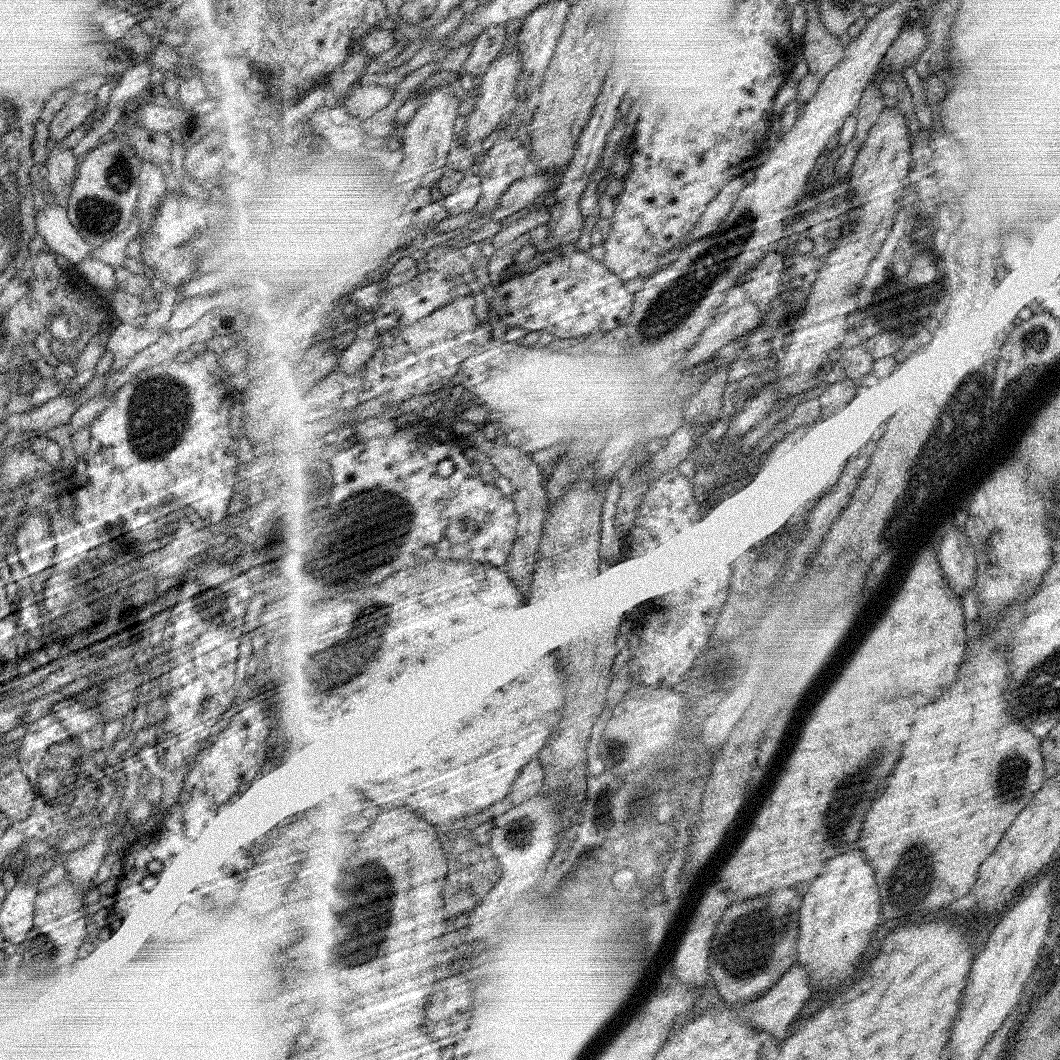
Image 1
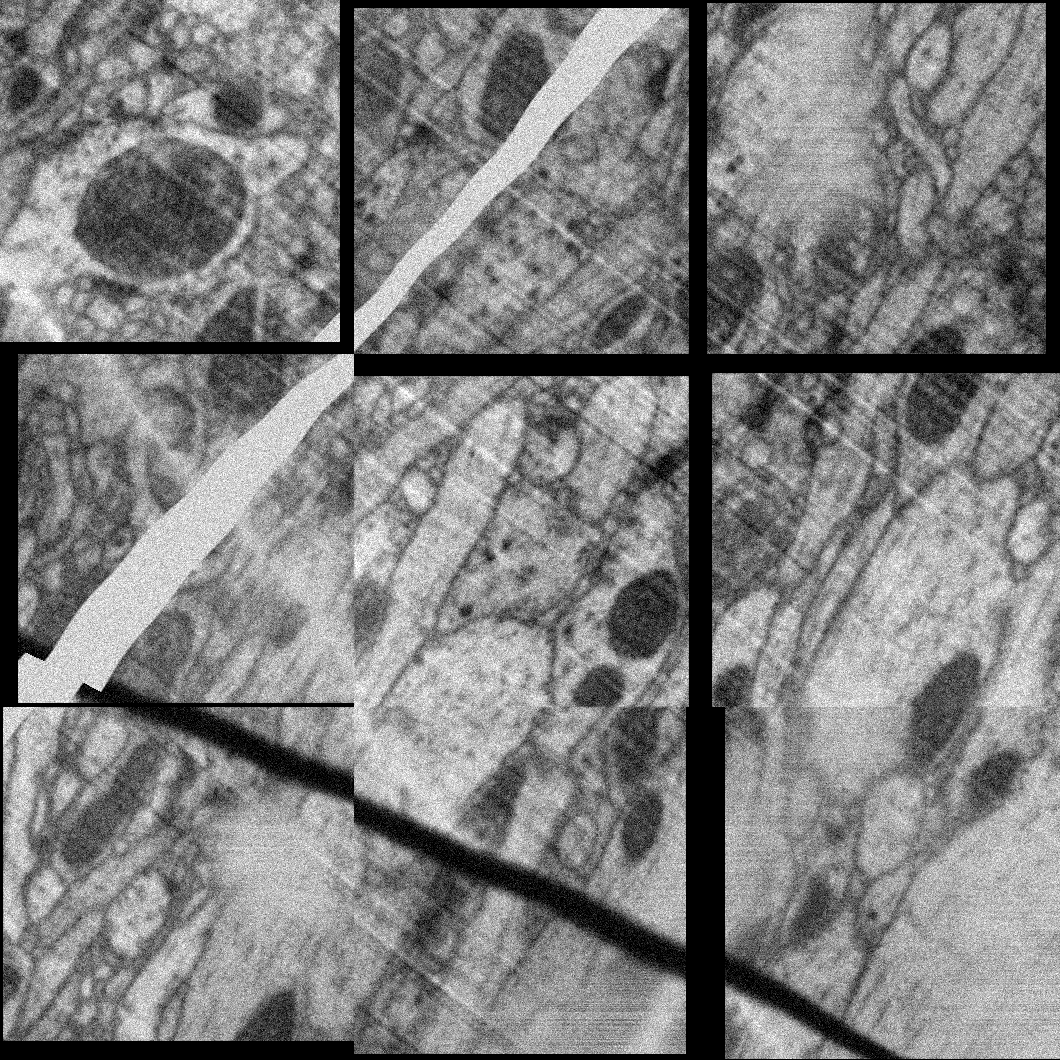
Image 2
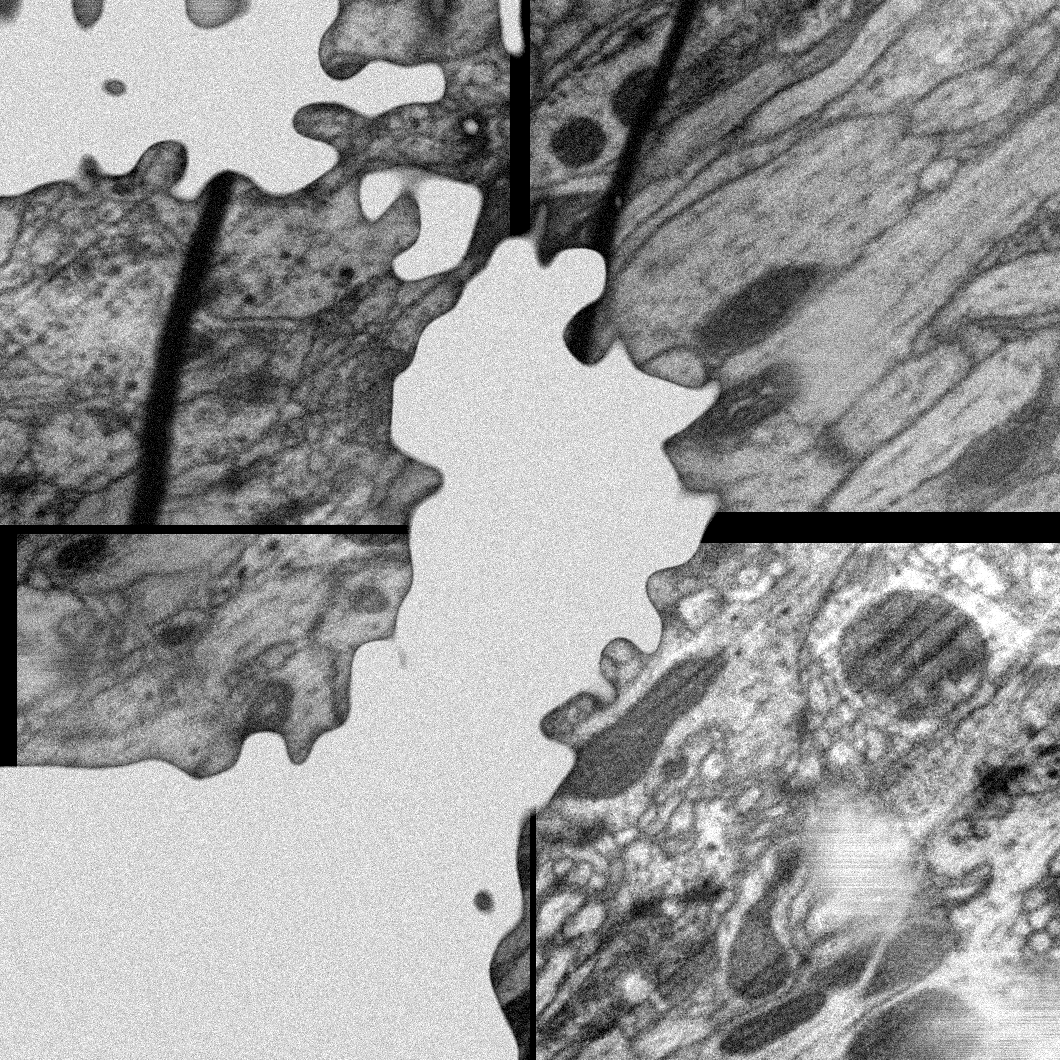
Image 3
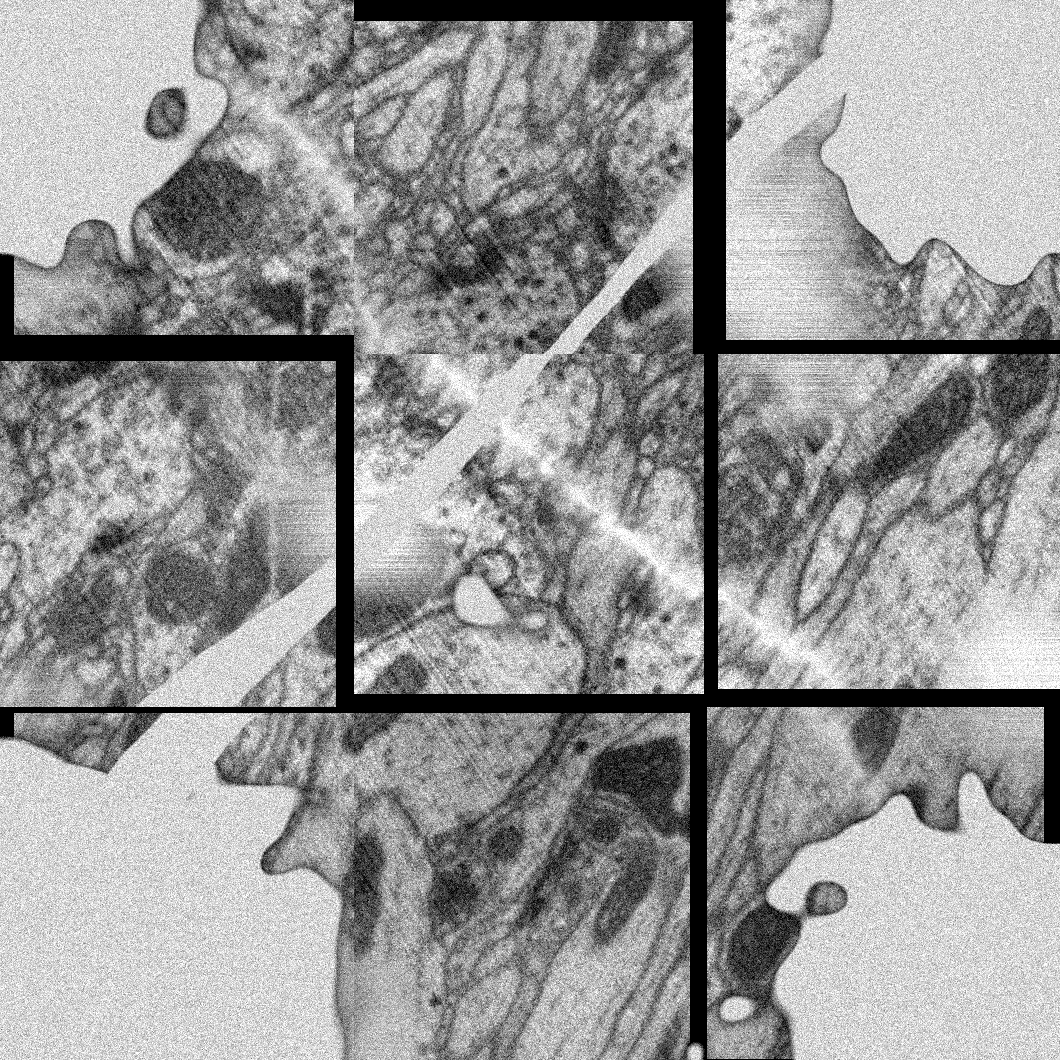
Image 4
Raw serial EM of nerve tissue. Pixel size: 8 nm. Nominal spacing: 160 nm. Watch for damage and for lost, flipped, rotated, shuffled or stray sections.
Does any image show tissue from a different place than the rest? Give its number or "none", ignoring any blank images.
none

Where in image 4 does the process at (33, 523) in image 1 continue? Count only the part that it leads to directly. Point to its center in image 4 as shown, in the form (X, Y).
(1, 567)

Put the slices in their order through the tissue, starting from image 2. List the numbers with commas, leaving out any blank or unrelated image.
2, 3, 4, 1

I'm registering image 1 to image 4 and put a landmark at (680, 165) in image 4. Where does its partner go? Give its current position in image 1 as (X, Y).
(709, 140)

